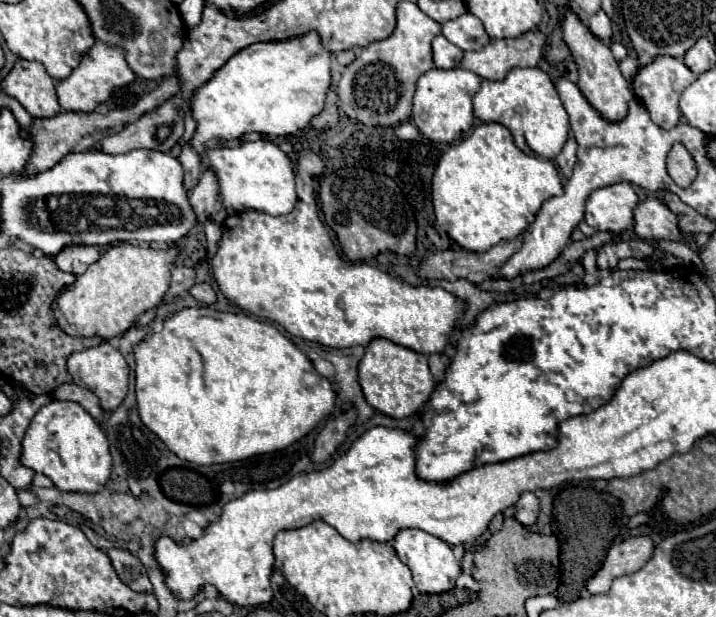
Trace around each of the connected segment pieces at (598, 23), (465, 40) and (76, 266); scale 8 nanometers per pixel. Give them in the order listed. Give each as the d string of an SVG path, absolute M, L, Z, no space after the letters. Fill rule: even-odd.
M600 9L596 15L592 15L592 17L588 17L588 27L590 27L590 31L598 37L598 39L602 39L602 41L606 41L606 39L610 39L610 35L612 35L612 23L610 23L610 19L608 19L608 15Z
M464 13L442 25L442 35L462 51L480 51L490 43L484 25L472 13Z
M66 247L54 257L54 263L68 273L82 275L92 263L98 261L98 249L96 247Z

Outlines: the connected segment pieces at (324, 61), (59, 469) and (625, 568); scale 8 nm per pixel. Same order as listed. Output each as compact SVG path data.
M306 31L304 35L292 35L288 39L270 39L254 43L242 51L238 51L224 67L220 67L214 77L202 85L192 101L192 117L198 123L194 139L184 145L178 161L184 167L184 187L192 191L196 187L200 175L202 175L202 157L204 149L220 147L222 141L232 141L242 137L244 133L266 133L266 135L294 135L296 131L304 129L322 109L326 91L332 83L332 53L324 51L324 45L320 43L320 35L316 31Z
M50 401L34 415L28 431L24 433L20 463L30 467L34 473L42 473L52 479L54 487L60 491L72 493L102 491L112 469L108 439L102 427L78 403L70 401Z
M648 535L630 537L622 543L612 545L608 549L602 569L588 581L586 589L592 595L606 593L616 577L640 571L646 565L646 561L652 557L652 553L654 553L654 541Z

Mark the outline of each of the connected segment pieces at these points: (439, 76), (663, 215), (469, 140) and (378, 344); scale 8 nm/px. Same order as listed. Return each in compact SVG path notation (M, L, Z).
M454 67L454 69L430 69L418 79L412 121L414 125L432 141L452 143L466 137L472 131L472 95L480 89L482 77L472 71Z
M646 197L634 209L634 231L642 239L672 239L680 241L676 215L658 197Z
M482 123L466 139L452 145L438 161L432 177L432 203L436 223L466 251L488 251L502 239L512 239L524 233L540 213L546 199L562 195L562 177L548 159L526 155L514 145L512 133L500 123Z
M388 339L370 341L366 355L358 365L358 381L368 405L394 419L410 417L412 413L420 411L434 391L434 379L428 371L428 357Z

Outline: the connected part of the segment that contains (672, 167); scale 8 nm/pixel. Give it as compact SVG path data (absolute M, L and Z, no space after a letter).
M676 143L668 153L668 175L680 187L688 187L696 177L696 161L682 143Z

